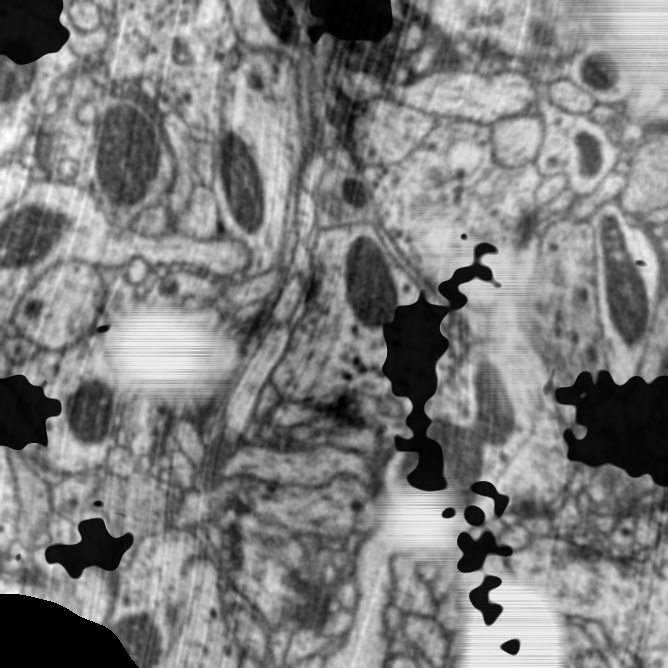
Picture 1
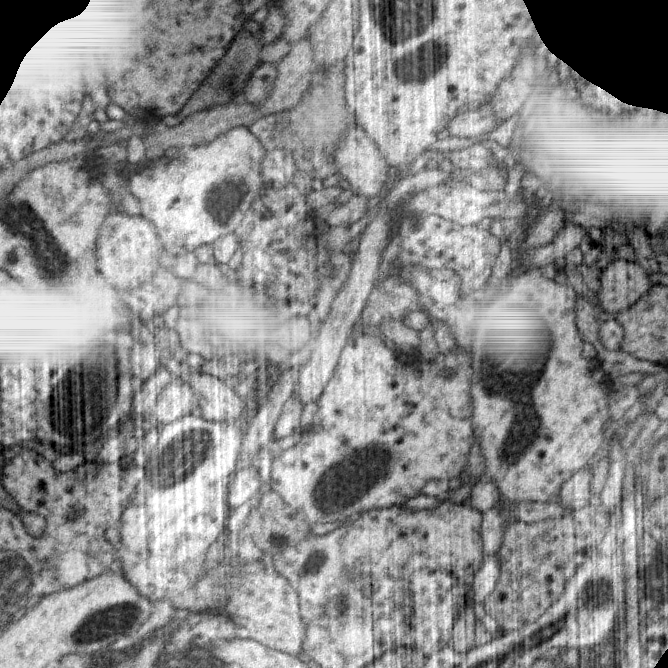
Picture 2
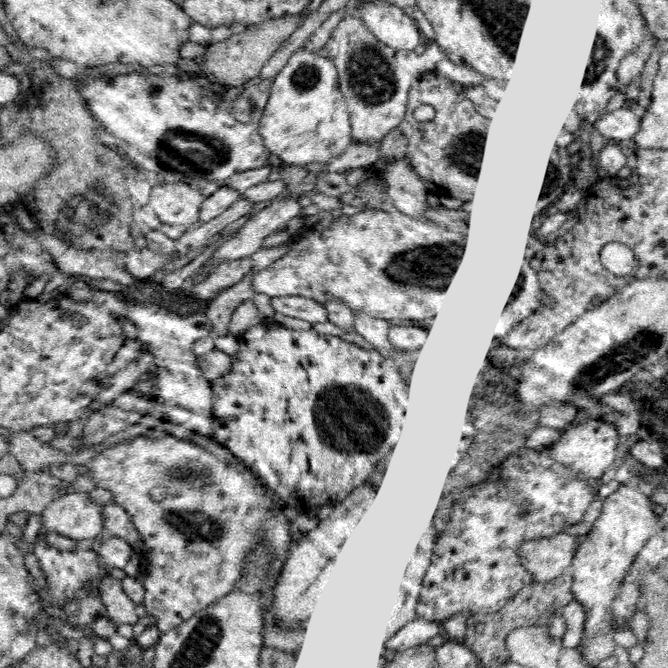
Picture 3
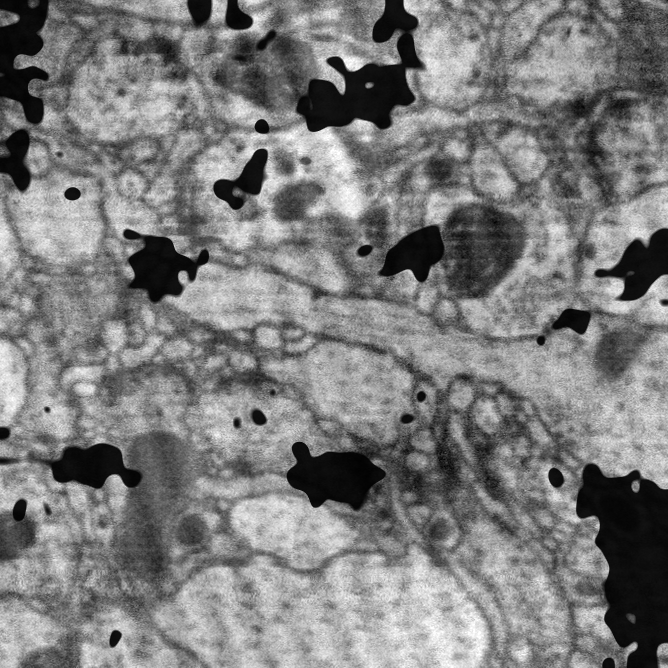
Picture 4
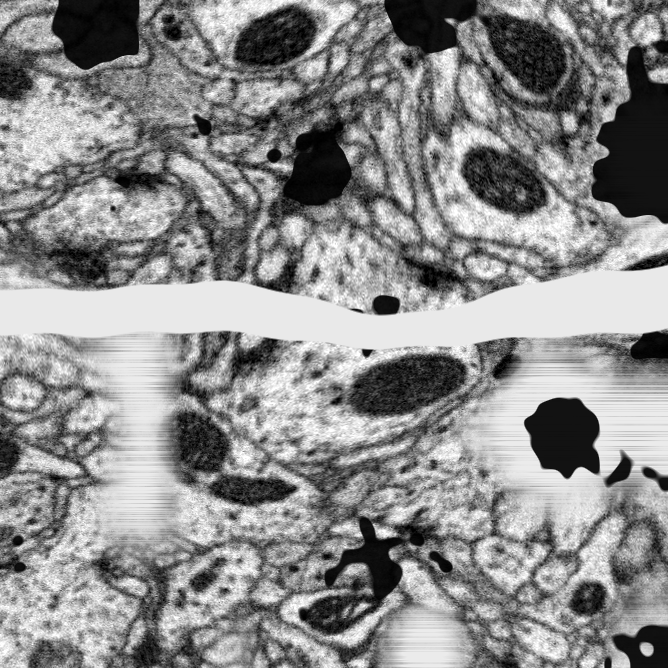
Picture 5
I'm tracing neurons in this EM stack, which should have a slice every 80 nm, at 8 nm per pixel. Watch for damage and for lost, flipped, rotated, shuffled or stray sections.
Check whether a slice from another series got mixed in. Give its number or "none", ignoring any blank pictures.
4

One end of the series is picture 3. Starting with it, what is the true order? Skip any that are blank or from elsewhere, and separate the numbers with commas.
3, 5, 1, 2

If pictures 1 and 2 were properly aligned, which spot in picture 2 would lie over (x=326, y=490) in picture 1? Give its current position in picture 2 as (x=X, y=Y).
(x=460, y=278)

